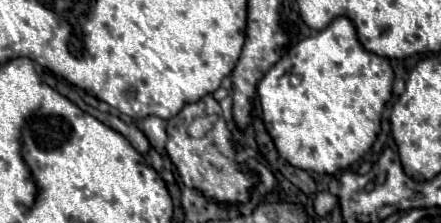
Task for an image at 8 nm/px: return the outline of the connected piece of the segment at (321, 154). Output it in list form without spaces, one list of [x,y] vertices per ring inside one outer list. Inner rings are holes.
[[[337,17],[333,19],[323,31],[319,31],[317,35],[313,37],[307,37],[303,41],[299,41],[297,45],[289,47],[289,51],[265,73],[265,77],[259,81],[257,85],[257,93],[259,93],[259,101],[261,101],[261,109],[263,109],[263,123],[267,127],[267,133],[271,135],[277,151],[293,165],[293,167],[299,167],[299,169],[305,169],[305,171],[315,171],[319,175],[333,175],[341,169],[347,169],[351,167],[353,163],[359,162],[362,157],[371,149],[373,141],[377,139],[377,133],[381,129],[381,113],[385,109],[385,103],[392,99],[392,87],[394,82],[394,72],[389,65],[387,59],[379,57],[379,55],[373,55],[369,51],[365,51],[357,39],[357,33],[355,33],[355,27],[353,23],[347,19],[347,17]]]

